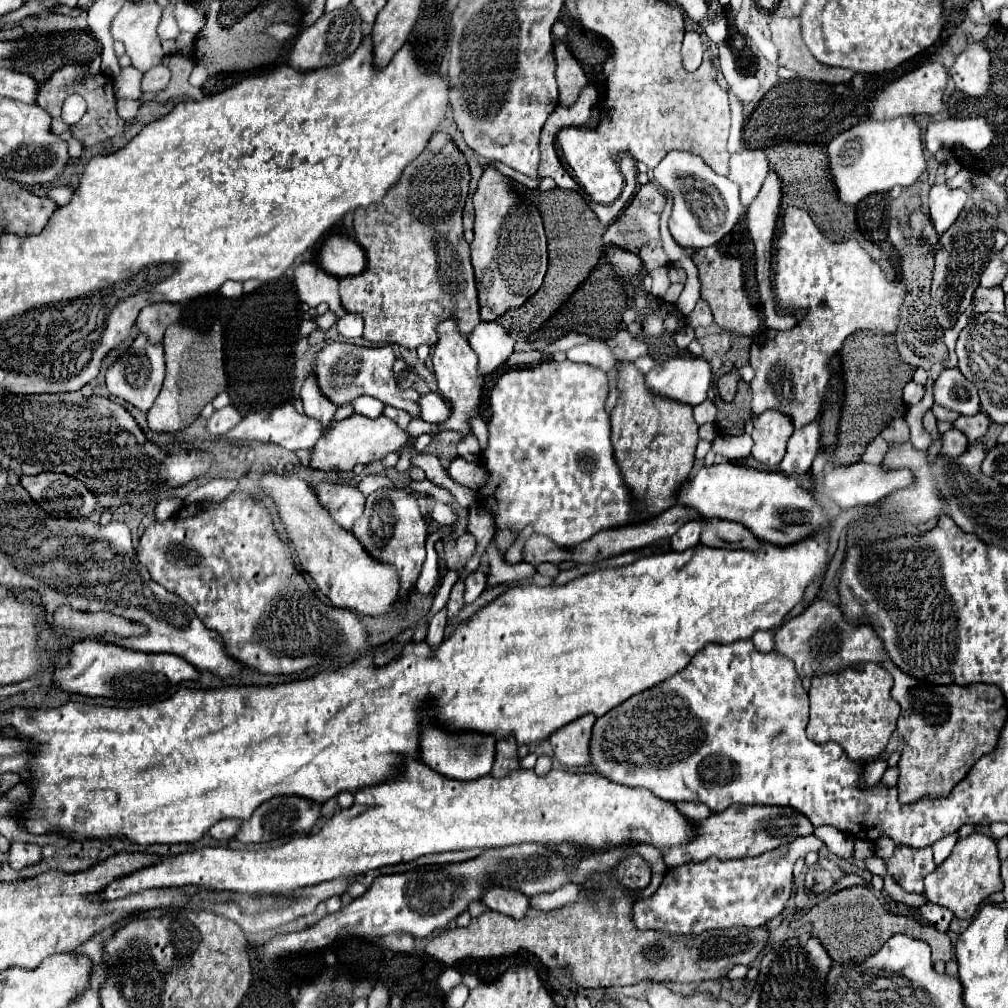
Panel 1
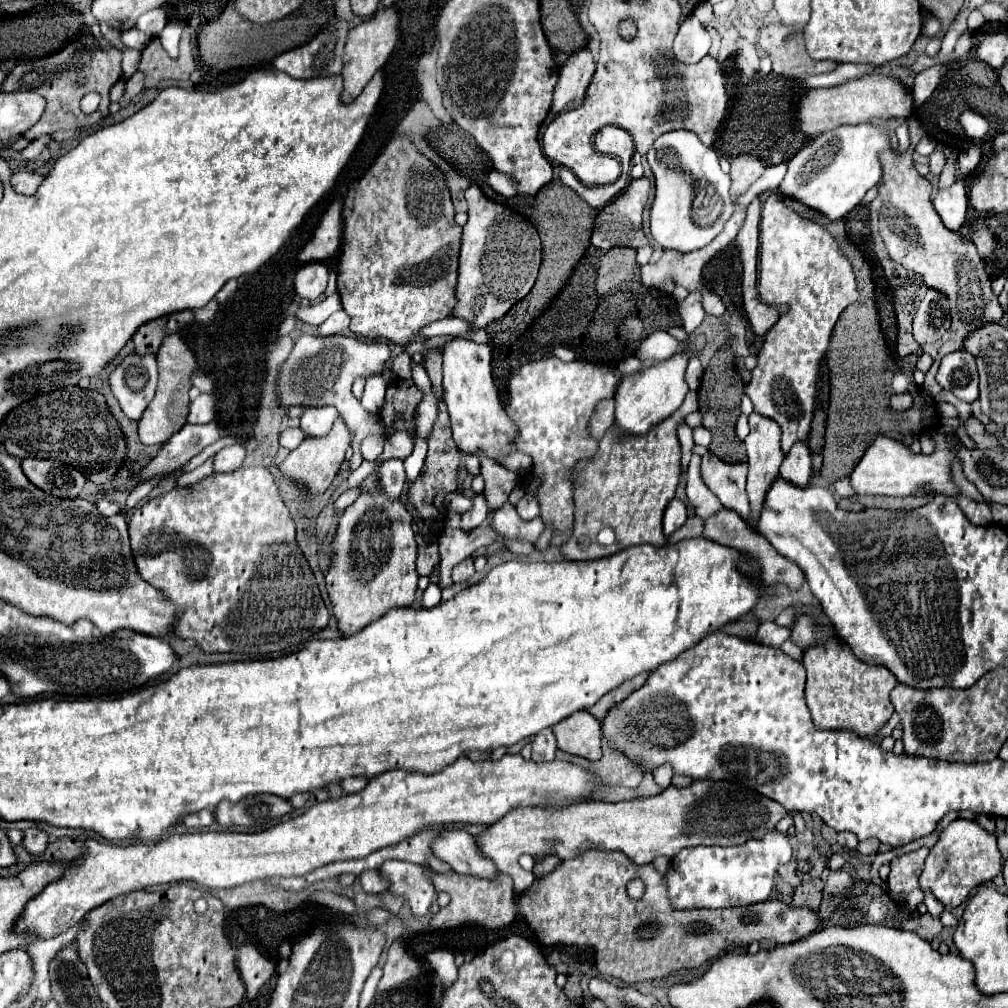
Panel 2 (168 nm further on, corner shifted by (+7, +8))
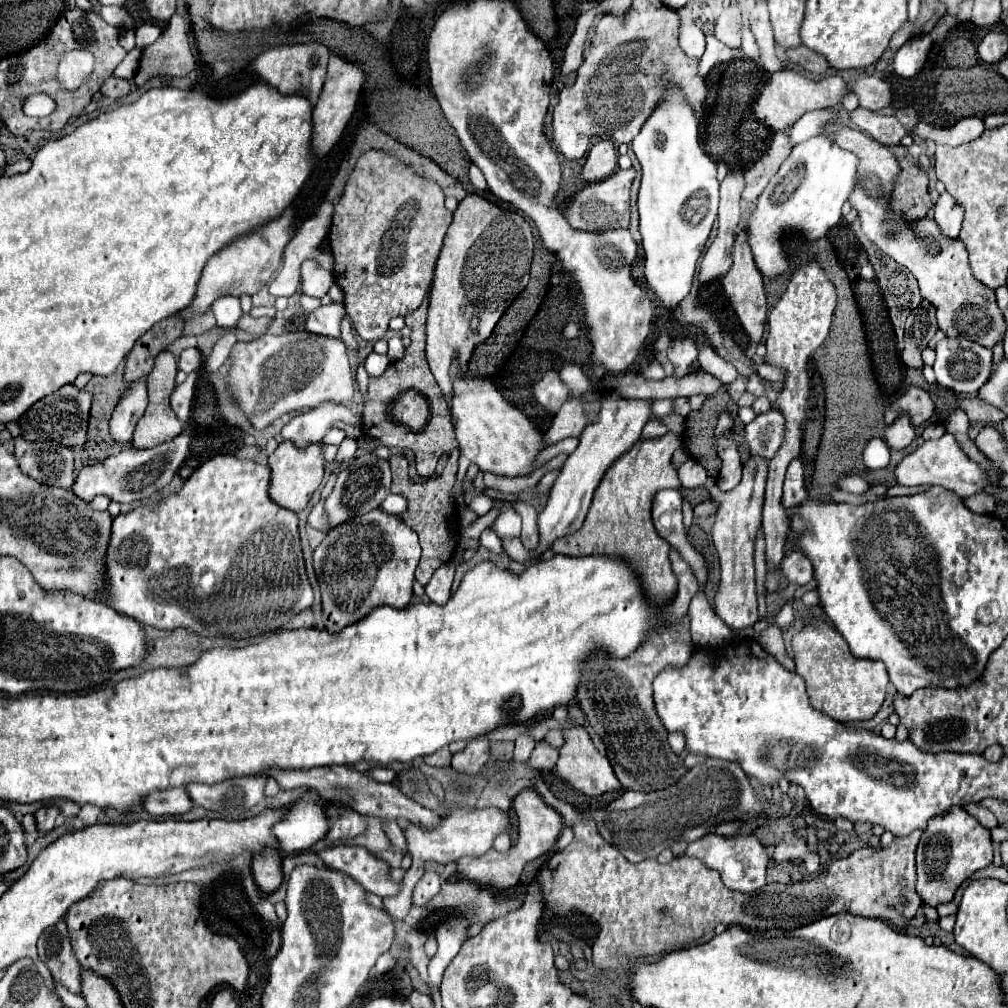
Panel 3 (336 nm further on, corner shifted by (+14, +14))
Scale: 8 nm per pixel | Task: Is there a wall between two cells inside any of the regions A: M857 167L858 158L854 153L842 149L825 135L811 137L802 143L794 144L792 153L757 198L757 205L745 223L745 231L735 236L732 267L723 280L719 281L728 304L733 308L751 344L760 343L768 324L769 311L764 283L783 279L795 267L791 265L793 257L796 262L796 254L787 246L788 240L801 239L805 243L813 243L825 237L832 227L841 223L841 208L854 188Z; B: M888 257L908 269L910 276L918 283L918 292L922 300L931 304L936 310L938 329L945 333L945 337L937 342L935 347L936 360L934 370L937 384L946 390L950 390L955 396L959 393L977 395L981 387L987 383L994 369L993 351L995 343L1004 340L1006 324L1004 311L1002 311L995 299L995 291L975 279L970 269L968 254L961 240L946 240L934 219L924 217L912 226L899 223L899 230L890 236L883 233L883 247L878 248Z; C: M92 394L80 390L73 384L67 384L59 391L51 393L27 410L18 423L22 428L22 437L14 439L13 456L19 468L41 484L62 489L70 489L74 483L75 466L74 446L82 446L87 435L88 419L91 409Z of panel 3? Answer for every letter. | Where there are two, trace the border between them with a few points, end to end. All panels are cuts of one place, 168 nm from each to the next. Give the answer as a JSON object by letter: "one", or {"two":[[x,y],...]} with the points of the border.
{"A":{"two":[[745,232],[745,239],[752,254],[753,264],[765,281]]},"B":{"two":[[945,336],[966,336],[990,348]]},"C":{"two":[[21,437],[37,441],[51,439],[71,448]]}}

